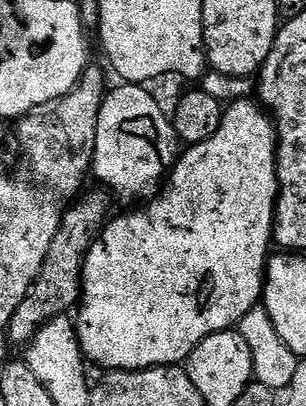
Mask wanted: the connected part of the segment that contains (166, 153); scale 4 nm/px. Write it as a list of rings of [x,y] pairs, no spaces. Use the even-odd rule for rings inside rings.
[[[126,83],[121,87],[123,89],[111,88],[107,92],[98,112],[92,177],[117,200],[118,197],[122,201],[134,201],[137,197],[146,199],[163,184],[164,175],[169,174],[177,163],[180,142],[173,120],[146,90],[149,88],[134,83]]]

